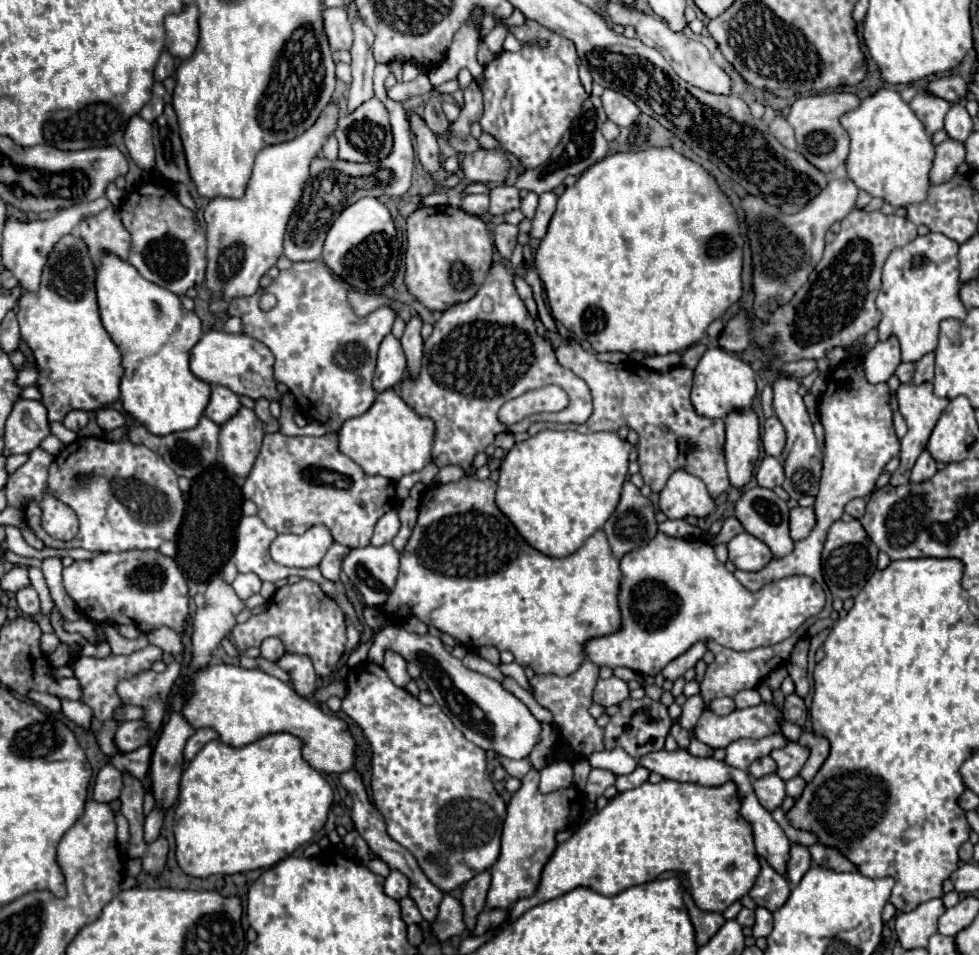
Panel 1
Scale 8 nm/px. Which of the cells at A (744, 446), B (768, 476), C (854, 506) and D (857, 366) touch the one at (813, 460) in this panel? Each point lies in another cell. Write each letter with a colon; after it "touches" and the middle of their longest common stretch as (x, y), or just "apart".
A: apart
B: touches (783, 469)
C: apart
D: touches (820, 473)

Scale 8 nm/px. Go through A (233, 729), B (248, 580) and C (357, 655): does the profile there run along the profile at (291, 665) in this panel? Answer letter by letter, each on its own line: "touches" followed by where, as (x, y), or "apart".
A: touches (299, 693)
B: apart
C: apart

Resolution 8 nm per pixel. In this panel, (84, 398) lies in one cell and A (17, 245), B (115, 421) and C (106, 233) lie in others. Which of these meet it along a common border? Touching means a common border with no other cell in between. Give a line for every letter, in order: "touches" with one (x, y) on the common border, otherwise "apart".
A: touches (45, 264)
B: touches (101, 408)
C: touches (86, 246)

